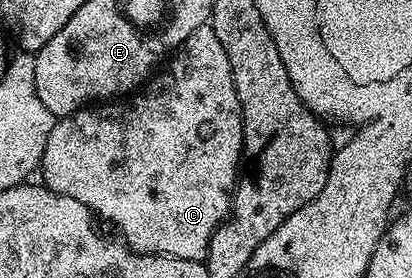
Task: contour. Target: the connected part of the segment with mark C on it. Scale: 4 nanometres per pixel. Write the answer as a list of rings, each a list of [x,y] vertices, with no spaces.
[[[207,23],[196,27],[196,31],[192,31],[192,35],[188,35],[188,39],[184,39],[180,48],[165,62],[164,68],[155,72],[149,78],[148,84],[139,88],[133,95],[115,100],[113,103],[98,103],[93,108],[87,107],[69,117],[55,120],[52,135],[48,135],[48,143],[44,147],[40,174],[42,173],[41,180],[47,189],[60,195],[68,195],[68,199],[80,199],[80,203],[87,205],[91,213],[101,220],[103,217],[108,224],[115,225],[119,233],[117,236],[133,253],[161,253],[163,257],[205,262],[208,243],[216,227],[231,216],[232,198],[240,176],[241,161],[242,112],[240,99],[236,95],[236,83],[232,79],[232,63],[228,63],[224,46],[220,44],[220,39],[216,39],[214,28]]]

